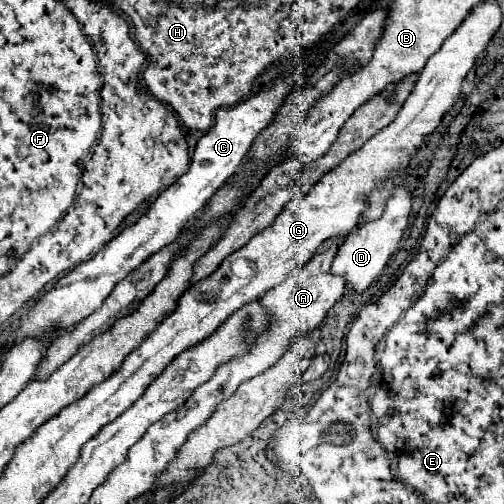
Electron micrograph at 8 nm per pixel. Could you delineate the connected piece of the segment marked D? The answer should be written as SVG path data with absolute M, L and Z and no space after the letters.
M397 186L393 194L389 196L385 210L381 218L377 220L367 220L365 224L359 224L355 232L351 232L345 238L345 244L341 244L339 254L333 262L333 274L341 274L347 280L347 290L353 292L363 292L369 288L369 284L381 274L393 252L399 248L399 240L409 224L409 214L411 214L411 192L405 186Z

